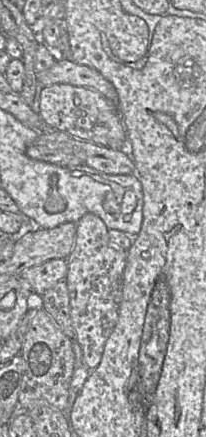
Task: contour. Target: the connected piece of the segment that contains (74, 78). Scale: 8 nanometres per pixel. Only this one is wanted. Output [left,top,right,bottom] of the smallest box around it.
[37,57,118,106]

